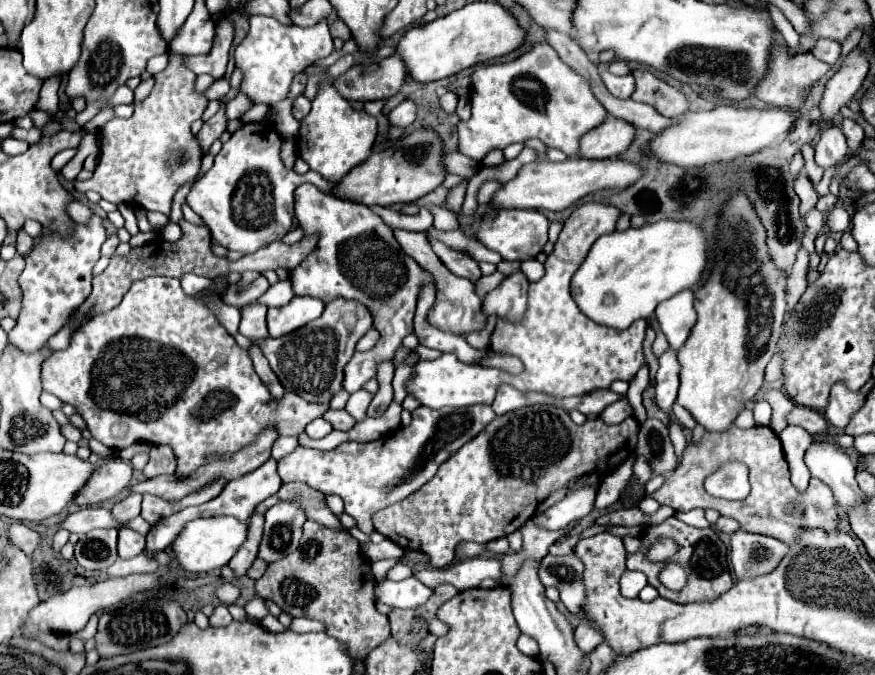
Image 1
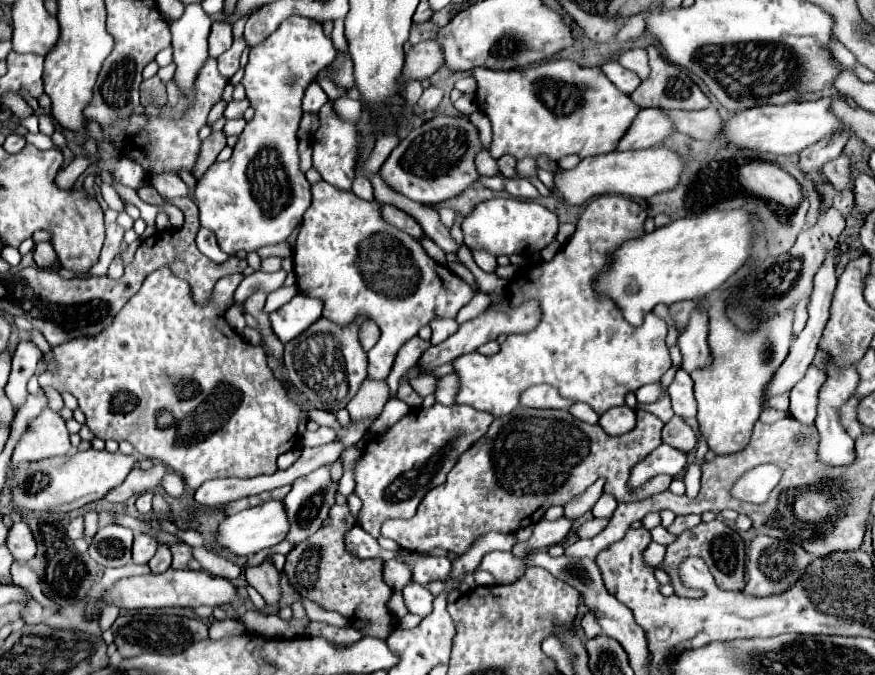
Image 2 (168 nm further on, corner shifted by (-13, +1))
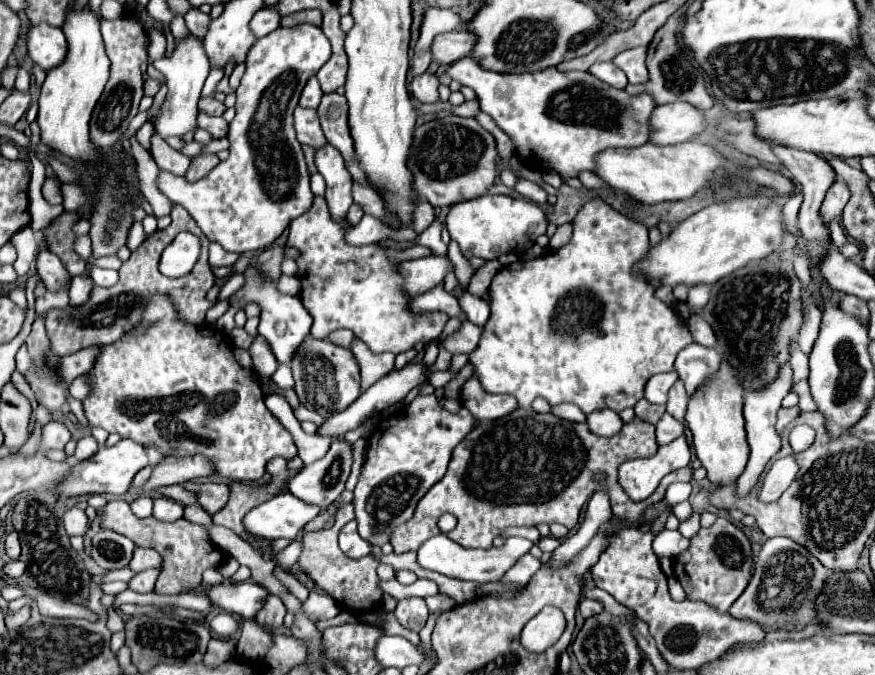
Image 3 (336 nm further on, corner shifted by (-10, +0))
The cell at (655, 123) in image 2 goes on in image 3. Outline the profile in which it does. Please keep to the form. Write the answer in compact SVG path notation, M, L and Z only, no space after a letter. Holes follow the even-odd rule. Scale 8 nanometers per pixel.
M672 102L656 106L650 114L650 144L666 146L688 142L692 136L700 134L706 128L704 116L698 108L686 102Z

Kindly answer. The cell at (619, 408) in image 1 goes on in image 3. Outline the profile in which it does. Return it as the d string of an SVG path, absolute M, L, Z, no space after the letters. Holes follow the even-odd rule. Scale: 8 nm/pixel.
M596 410L588 416L586 424L588 424L590 432L596 436L614 436L624 426L622 418L614 410Z

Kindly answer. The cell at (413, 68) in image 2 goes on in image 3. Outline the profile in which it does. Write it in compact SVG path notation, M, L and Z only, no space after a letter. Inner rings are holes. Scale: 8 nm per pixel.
M452 30L446 34L438 34L438 38L434 38L434 58L440 66L450 66L460 58L466 58L466 54L472 52L474 46L474 34L466 32L466 30Z

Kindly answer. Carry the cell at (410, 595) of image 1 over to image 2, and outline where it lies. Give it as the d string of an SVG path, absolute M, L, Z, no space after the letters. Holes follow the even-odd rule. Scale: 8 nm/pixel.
M409 583L403 589L403 597L405 597L405 605L407 605L409 613L419 615L419 617L427 617L431 613L433 595L427 591L427 587L423 587L419 583Z

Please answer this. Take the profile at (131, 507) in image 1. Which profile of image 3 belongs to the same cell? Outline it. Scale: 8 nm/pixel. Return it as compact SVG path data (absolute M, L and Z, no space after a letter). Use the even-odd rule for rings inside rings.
M138 496L130 506L138 518L146 518L152 514L152 498L150 496Z

